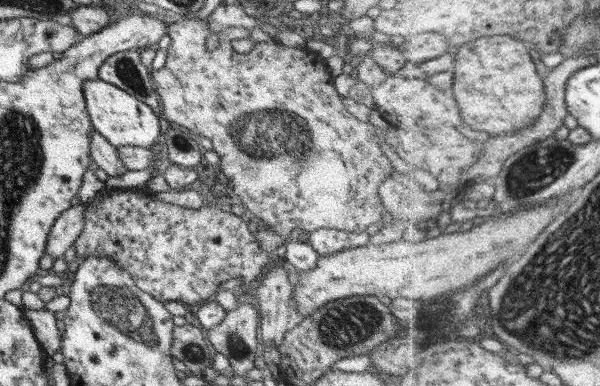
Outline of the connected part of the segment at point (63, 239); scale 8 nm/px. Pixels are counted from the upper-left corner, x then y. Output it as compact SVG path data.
M78 203L62 211L49 229L44 253L53 259L61 257L83 230L84 206Z

